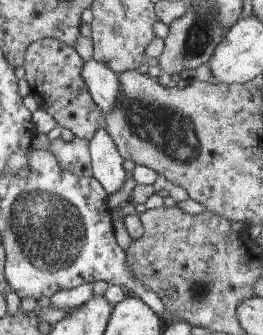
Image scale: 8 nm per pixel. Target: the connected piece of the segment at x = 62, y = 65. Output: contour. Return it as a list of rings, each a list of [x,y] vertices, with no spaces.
[[[47,37],[31,43],[25,54],[25,78],[34,90],[38,108],[46,110],[62,126],[69,128],[75,137],[90,141],[99,130],[100,108],[93,101],[87,83],[82,77],[83,59],[74,47]]]

